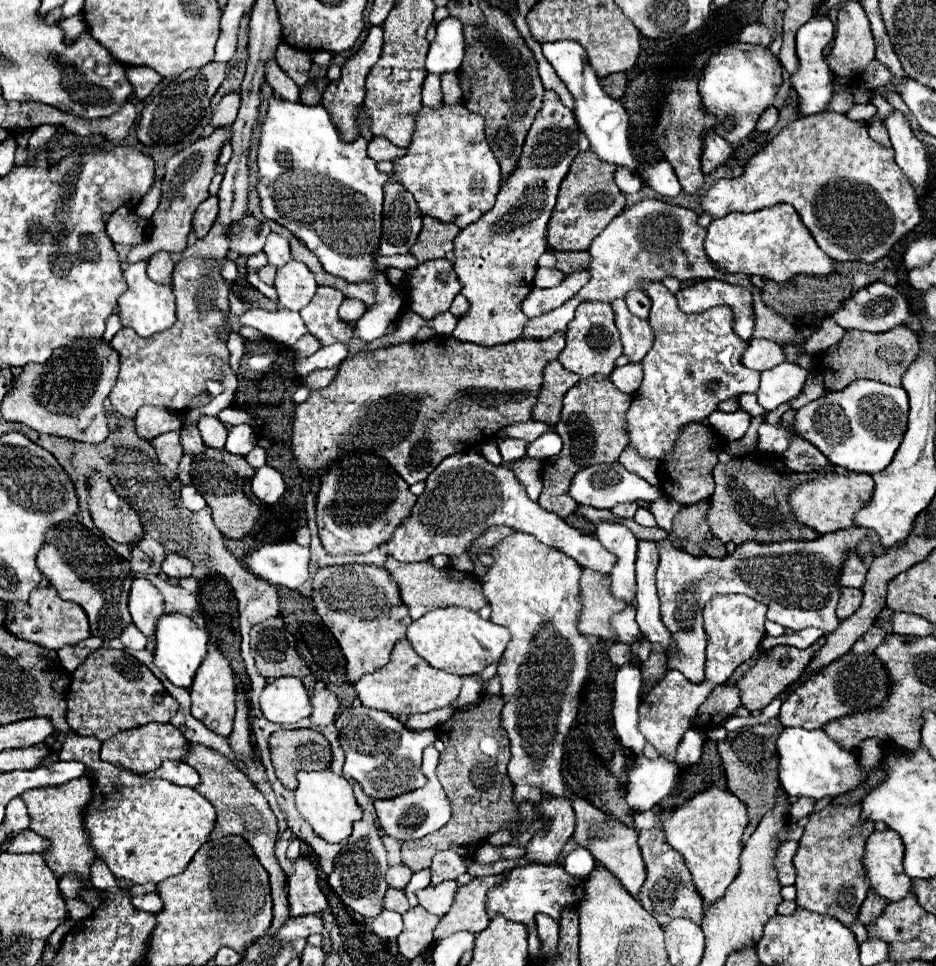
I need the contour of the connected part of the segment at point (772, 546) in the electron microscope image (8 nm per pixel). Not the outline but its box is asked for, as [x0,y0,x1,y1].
[656,526,882,684]

